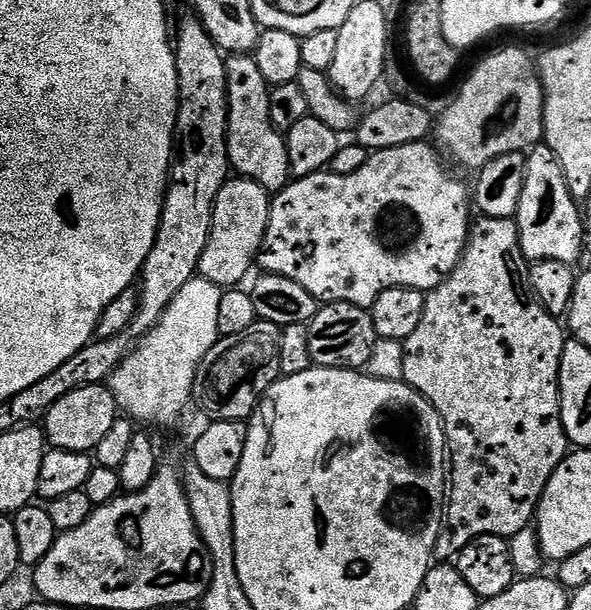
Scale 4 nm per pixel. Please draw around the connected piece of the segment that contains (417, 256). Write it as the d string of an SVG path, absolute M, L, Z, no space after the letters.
M427 141L414 144L402 144L398 148L386 148L367 155L368 158L357 170L349 174L332 174L333 172L321 172L311 174L305 178L289 181L283 190L272 198L272 211L266 228L266 236L262 240L262 248L258 259L258 266L263 273L286 276L286 280L294 280L294 284L302 284L310 296L314 296L317 303L327 304L332 302L349 302L352 305L370 308L390 288L414 288L431 292L437 286L442 285L454 272L468 247L468 235L470 223L474 218L474 206L470 201L470 190L463 186L450 171L444 167L445 159L438 153L435 145L428 146Z

